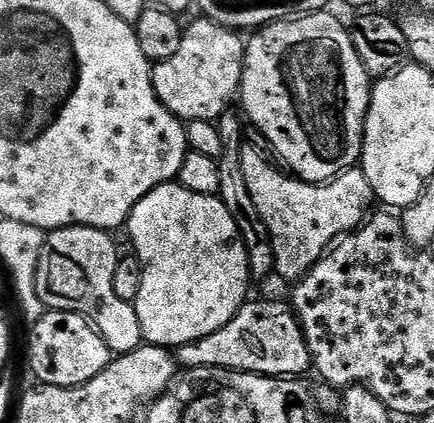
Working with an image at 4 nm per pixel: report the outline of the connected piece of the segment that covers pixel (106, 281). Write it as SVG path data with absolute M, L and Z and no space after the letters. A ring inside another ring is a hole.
M65 227L61 231L46 234L45 244L37 266L37 295L42 304L50 311L70 311L79 313L87 319L92 327L100 333L103 341L107 341L110 352L114 356L131 353L143 343L143 329L139 325L139 313L136 306L127 301L119 301L115 294L115 265L119 258L119 250L113 244L114 236L107 231L94 227Z

